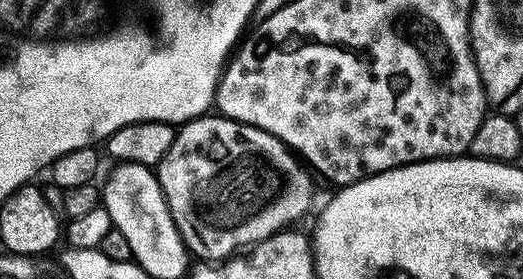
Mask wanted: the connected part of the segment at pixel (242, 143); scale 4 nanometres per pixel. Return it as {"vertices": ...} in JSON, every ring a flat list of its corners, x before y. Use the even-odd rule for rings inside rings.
{"vertices":[[217,113,209,114,191,118,177,128,172,149,159,161,156,174,189,250,199,260,221,261,297,224,294,222,309,209,314,199,314,183,310,180,311,172,272,133,247,123,237,123,235,119,224,119],[262,167,282,170,286,176,273,179,262,172]]}

